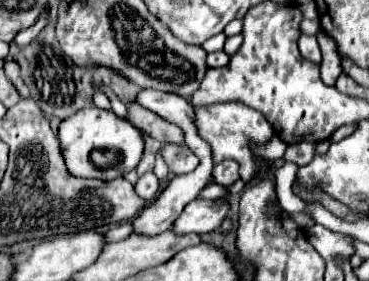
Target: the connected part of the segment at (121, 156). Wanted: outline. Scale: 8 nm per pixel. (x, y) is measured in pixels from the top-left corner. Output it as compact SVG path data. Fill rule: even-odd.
M87 107L83 111L77 111L75 115L67 117L61 125L59 125L59 149L61 155L65 159L67 171L69 175L75 177L83 177L83 179L109 179L107 177L107 167L97 167L91 161L91 153L93 151L115 151L115 163L111 169L121 175L127 173L131 169L137 167L141 155L143 155L143 137L141 131L137 127L133 127L129 121L117 117L113 111L105 111L105 109L97 109L97 107Z

